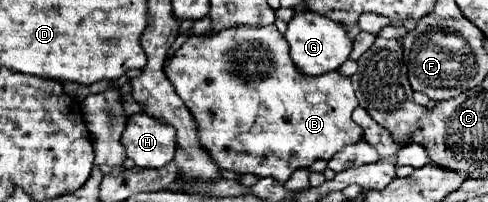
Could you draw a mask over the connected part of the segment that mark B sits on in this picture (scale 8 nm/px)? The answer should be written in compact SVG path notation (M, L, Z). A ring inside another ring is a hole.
M273 24L263 28L239 26L217 34L191 36L175 56L167 60L165 74L195 118L201 146L213 156L219 168L237 174L273 176L285 184L295 170L307 168L315 160L331 160L343 146L363 138L361 126L351 120L351 112L359 106L351 78L343 78L339 72L327 72L323 76L299 74L289 58L287 40Z

